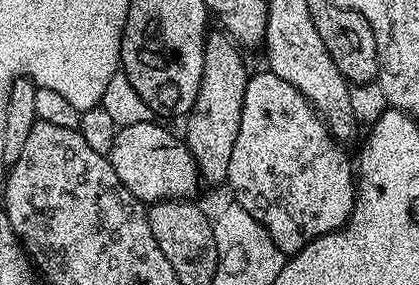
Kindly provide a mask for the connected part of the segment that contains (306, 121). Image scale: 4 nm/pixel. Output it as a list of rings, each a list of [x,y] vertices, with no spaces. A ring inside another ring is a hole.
[[[262,69],[259,75],[251,74],[246,80],[240,133],[236,133],[236,145],[232,145],[226,183],[234,190],[237,203],[268,229],[274,244],[289,257],[304,249],[304,245],[339,231],[349,223],[354,208],[356,175],[346,151],[347,148],[330,135],[323,117],[299,89],[269,69]]]

